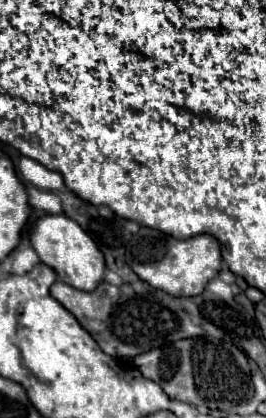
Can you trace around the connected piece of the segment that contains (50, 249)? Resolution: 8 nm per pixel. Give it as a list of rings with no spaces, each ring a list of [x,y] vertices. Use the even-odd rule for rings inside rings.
[[[45,215],[39,217],[33,223],[33,229],[29,231],[29,241],[39,259],[55,269],[57,277],[65,281],[71,287],[83,289],[83,291],[93,291],[99,281],[103,281],[103,271],[105,271],[105,257],[97,249],[95,241],[69,217],[65,215]]]

